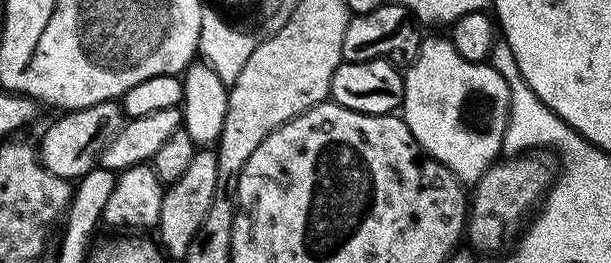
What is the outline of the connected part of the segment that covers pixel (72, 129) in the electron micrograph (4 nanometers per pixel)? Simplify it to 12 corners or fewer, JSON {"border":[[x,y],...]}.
{"border":[[110,99],[60,114],[37,143],[51,174],[78,181],[124,125]]}

